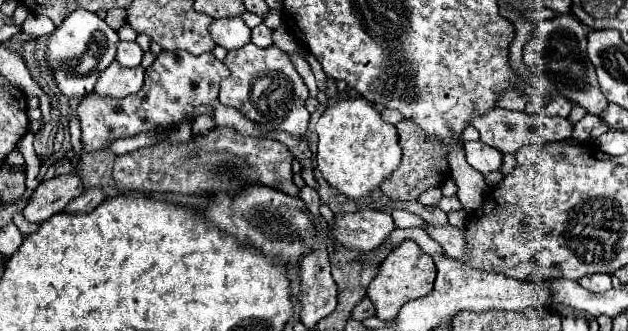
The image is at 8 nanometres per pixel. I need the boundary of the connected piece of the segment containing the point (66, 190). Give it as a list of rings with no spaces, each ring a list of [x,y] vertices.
[[[55,176],[47,182],[41,182],[27,206],[23,208],[23,216],[29,222],[45,222],[57,212],[63,212],[65,206],[75,200],[83,192],[83,184],[79,176]]]

